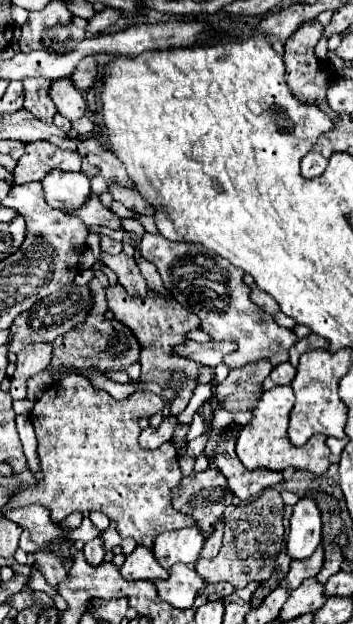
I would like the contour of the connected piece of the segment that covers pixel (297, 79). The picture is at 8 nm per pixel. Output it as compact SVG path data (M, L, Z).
M310 20L306 24L302 24L284 44L284 64L286 64L286 84L290 88L290 92L300 100L300 102L308 102L314 104L316 100L324 100L326 98L326 88L330 86L334 72L330 70L330 66L322 60L316 58L314 54L314 46L318 44L318 40L322 38L324 26L318 20Z

